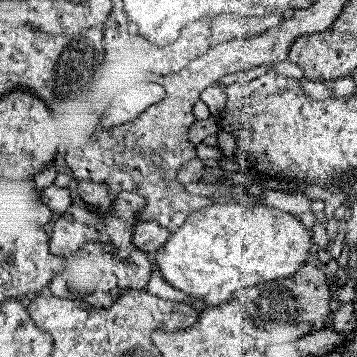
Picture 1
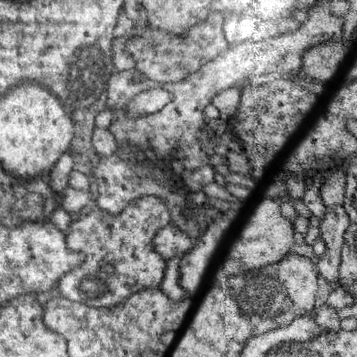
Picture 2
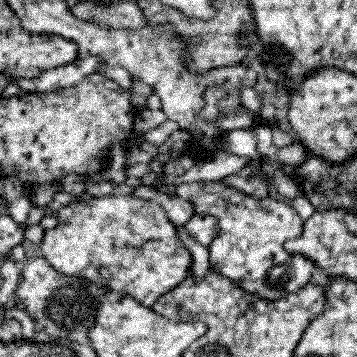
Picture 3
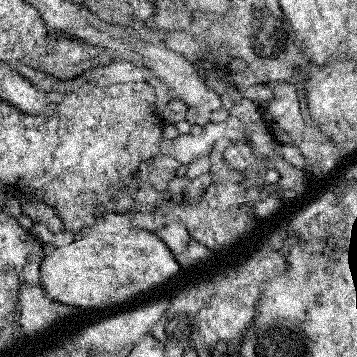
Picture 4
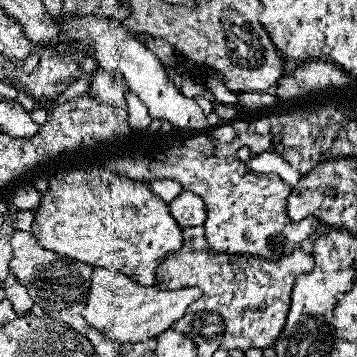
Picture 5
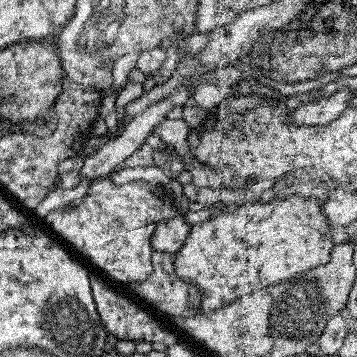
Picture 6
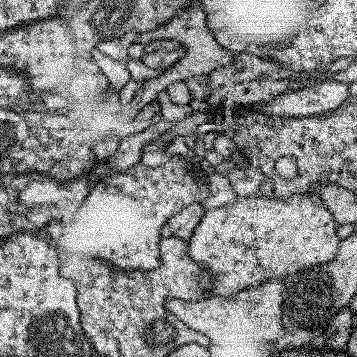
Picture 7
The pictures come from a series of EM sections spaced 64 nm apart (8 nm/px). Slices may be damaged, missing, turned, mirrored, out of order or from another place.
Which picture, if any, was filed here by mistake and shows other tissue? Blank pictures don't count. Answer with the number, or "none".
none

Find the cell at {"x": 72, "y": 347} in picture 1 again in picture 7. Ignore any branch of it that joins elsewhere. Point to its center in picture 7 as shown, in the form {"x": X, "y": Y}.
{"x": 123, "y": 313}

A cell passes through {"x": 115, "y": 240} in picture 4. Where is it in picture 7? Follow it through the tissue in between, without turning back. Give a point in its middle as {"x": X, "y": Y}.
{"x": 257, "y": 239}

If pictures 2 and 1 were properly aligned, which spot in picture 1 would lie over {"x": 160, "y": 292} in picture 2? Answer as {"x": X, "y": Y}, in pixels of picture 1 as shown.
{"x": 147, "y": 285}

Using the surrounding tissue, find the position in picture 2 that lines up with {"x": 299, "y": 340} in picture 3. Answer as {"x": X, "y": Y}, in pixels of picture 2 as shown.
{"x": 70, "y": 347}

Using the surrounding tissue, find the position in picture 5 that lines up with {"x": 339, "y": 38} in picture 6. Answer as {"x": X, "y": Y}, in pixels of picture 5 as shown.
{"x": 1, "y": 50}

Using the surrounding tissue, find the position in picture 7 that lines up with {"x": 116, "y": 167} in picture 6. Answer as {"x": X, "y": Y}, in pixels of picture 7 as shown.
{"x": 152, "y": 150}

